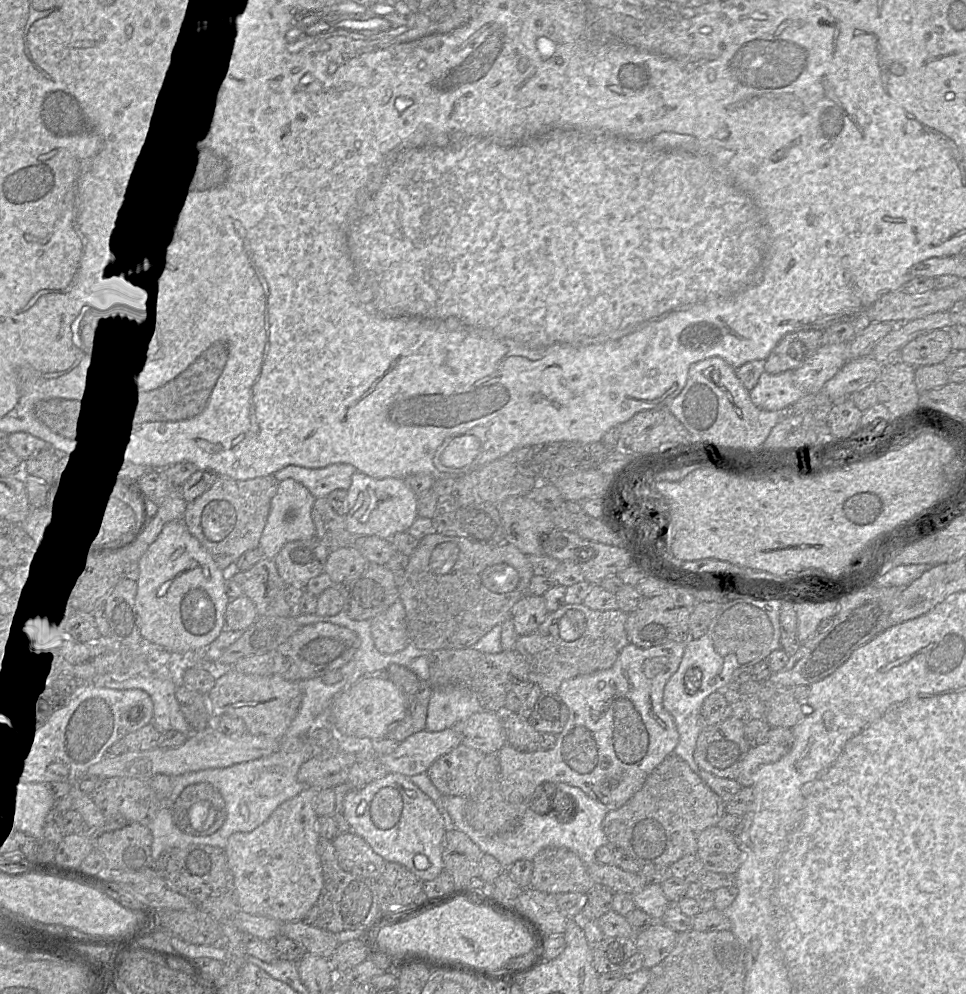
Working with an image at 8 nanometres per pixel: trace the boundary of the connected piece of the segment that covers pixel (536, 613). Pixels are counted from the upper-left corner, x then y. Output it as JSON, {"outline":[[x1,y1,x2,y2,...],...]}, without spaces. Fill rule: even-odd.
{"outline":[[527,594,513,606,511,611,517,635,534,632,544,622,549,612,543,596]]}

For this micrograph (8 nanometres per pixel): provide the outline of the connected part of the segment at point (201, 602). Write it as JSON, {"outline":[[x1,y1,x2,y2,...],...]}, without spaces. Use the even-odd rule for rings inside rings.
{"outline":[[183,520,166,523,137,563,139,576,135,605,145,641,170,653,202,651,225,629,225,610,230,599,225,592,222,570,215,564,212,554,189,532]]}

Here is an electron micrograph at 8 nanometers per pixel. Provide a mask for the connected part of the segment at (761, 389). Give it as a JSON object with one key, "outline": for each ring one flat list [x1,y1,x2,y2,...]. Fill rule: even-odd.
{"outline":[[793,370,776,375,763,372,749,394,756,407,767,411,784,409,803,396,795,386]]}

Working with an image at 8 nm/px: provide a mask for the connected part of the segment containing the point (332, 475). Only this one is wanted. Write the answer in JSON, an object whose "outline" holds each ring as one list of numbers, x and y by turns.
{"outline":[[336,463,322,468,307,468,288,465,273,475,277,481,292,478,315,497,327,497,335,489,347,490,351,485,352,475,357,469,351,464]]}

